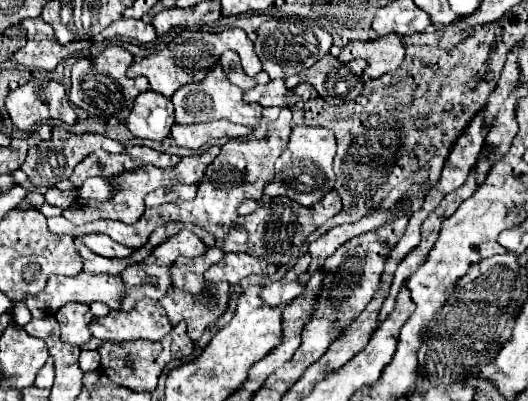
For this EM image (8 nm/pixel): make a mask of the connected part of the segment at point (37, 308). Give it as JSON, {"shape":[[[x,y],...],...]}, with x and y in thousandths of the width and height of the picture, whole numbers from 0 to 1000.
{"shape":[[[152,678],[144,693],[106,688],[106,693],[95,693],[91,698],[91,713],[87,713],[83,733],[72,733],[68,743],[53,743],[53,753],[45,753],[45,758],[61,778],[61,793],[80,793],[87,783],[106,783],[106,773],[114,773],[129,753],[152,753],[152,758],[193,753],[208,773],[231,773],[231,753],[235,753],[235,703],[223,688],[205,688],[205,683],[174,688],[167,678]]]}

